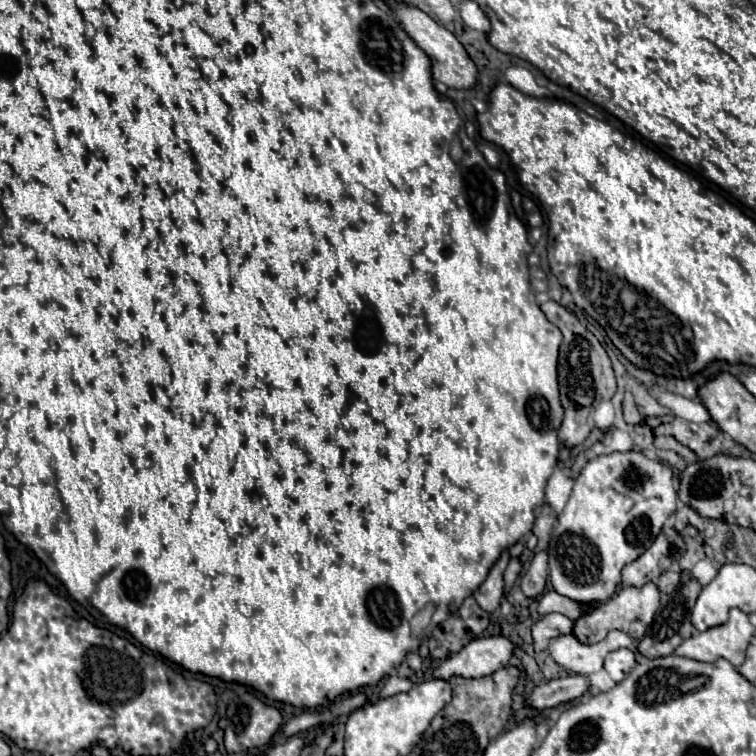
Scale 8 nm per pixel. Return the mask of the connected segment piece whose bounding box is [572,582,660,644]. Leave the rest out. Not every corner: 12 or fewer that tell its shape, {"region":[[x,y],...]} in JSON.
{"region":[[654,582],[622,588],[582,614],[572,634],[582,644],[622,630],[646,634],[658,606]]}

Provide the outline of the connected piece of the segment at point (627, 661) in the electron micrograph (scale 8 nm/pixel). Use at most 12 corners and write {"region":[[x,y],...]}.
{"region":[[618,648],[606,656],[604,668],[620,682],[634,668],[634,652]]}

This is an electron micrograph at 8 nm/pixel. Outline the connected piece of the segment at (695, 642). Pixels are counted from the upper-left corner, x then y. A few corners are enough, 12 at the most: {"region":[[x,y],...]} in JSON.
{"region":[[732,608],[724,624],[696,632],[676,654],[740,666],[754,626]]}

